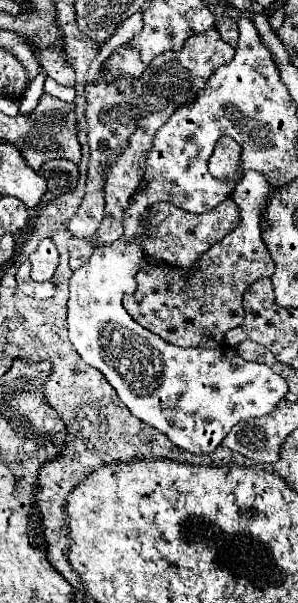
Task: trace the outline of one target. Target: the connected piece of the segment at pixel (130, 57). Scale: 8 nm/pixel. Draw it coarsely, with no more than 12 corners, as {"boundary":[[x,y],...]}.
{"boundary":[[129,44],[109,60],[109,76],[141,76],[145,64]]}

